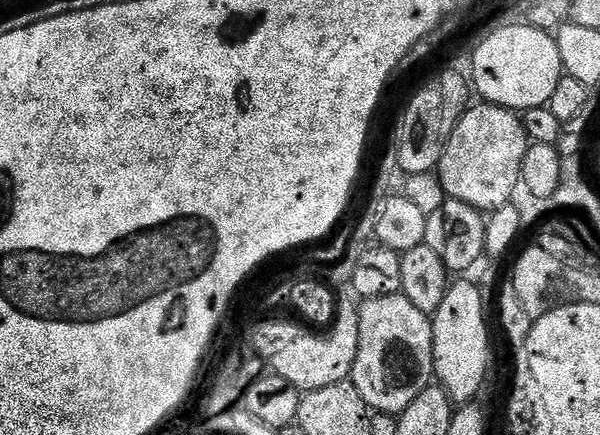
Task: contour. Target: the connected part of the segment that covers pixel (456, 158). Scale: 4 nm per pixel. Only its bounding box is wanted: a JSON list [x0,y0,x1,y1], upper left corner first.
[438,102,530,214]

